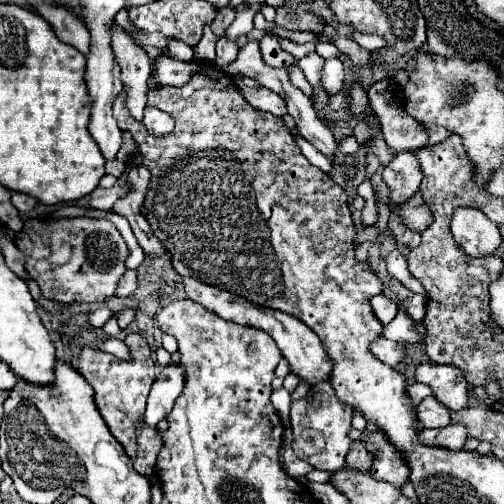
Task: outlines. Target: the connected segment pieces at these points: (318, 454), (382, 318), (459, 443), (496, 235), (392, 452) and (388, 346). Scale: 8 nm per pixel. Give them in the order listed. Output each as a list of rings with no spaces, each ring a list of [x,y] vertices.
[[[329,381],[319,383],[309,389],[307,397],[291,403],[291,427],[293,427],[293,451],[299,459],[311,463],[313,469],[335,473],[345,467],[345,457],[349,453],[351,439],[347,437],[351,429],[351,405],[343,403]]]
[[[385,295],[371,297],[369,305],[371,305],[371,309],[373,309],[373,313],[381,325],[387,325],[397,315],[397,305],[391,299],[387,299]]]
[[[447,425],[443,429],[423,429],[419,433],[419,441],[423,445],[459,451],[467,441],[467,429],[463,429],[461,425]]]
[[[457,209],[451,219],[451,233],[457,247],[469,257],[491,255],[501,245],[499,227],[477,209]]]
[[[381,429],[371,431],[365,443],[367,443],[367,449],[375,455],[375,461],[371,467],[373,477],[401,487],[411,473],[407,467],[407,461],[403,459],[403,453],[399,453],[399,449],[393,443],[389,443],[387,435]]]
[[[377,337],[375,341],[371,341],[369,351],[383,363],[387,363],[389,367],[397,367],[403,359],[405,359],[405,345],[397,343],[397,341],[389,341],[385,337]]]

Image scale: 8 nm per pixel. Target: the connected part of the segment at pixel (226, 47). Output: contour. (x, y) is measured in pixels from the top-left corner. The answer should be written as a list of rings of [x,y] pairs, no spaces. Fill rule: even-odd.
[[[225,36],[219,37],[219,41],[216,43],[215,64],[219,67],[226,67],[235,61],[238,51],[239,47],[236,42],[227,39]]]

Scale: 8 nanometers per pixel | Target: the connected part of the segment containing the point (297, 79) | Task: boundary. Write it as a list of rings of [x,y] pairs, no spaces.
[[[293,63],[293,65],[289,65],[289,77],[291,77],[291,83],[295,85],[295,87],[299,87],[307,97],[313,97],[313,87],[309,85],[309,81],[305,79],[305,75],[303,75],[303,71]]]

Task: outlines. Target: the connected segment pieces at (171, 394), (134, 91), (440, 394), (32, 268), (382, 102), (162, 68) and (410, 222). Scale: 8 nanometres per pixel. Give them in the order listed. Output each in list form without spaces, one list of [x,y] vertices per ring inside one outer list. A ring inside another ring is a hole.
[[[179,363],[167,365],[159,373],[159,379],[153,383],[153,389],[149,391],[145,411],[147,425],[155,427],[163,417],[167,417],[175,405],[175,399],[181,395],[183,389],[185,389],[185,373],[179,367]]]
[[[117,25],[113,29],[113,53],[121,67],[121,83],[125,93],[125,107],[135,121],[143,121],[143,109],[147,105],[149,91],[149,57],[131,41],[131,37]]]
[[[423,363],[415,369],[415,379],[417,383],[429,385],[433,391],[433,397],[449,411],[459,411],[467,407],[469,387],[465,377],[457,373],[455,365]]]
[[[61,217],[61,219],[27,219],[23,229],[15,233],[15,245],[25,255],[25,269],[37,281],[43,295],[53,301],[71,303],[95,303],[113,297],[121,275],[125,273],[125,257],[127,245],[117,231],[117,227],[109,219],[93,219],[93,217]]]
[[[387,81],[373,83],[367,89],[373,111],[379,117],[381,133],[393,153],[417,151],[427,145],[427,131],[417,129],[419,121],[403,113],[403,105],[387,101]]]
[[[163,55],[159,61],[157,61],[157,73],[153,73],[155,81],[159,85],[173,85],[173,87],[181,87],[185,85],[195,73],[201,71],[201,65],[197,61],[175,61],[175,59],[169,59],[167,55]]]
[[[417,193],[415,197],[411,197],[411,201],[405,203],[399,213],[401,213],[403,223],[405,223],[409,229],[417,231],[417,233],[425,231],[425,229],[431,225],[431,219],[433,219],[431,209],[429,209],[429,205],[425,203],[425,199],[423,199],[421,193]]]

